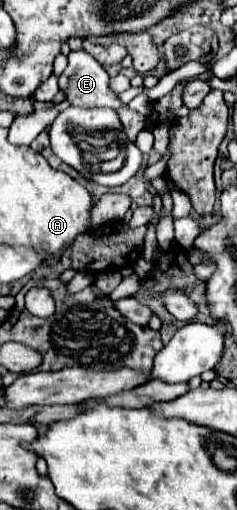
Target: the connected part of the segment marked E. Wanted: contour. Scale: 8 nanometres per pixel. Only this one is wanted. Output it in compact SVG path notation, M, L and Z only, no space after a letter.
M72 51L68 55L68 67L58 77L64 101L74 107L108 107L118 111L122 101L110 89L110 75L104 67L86 51Z

